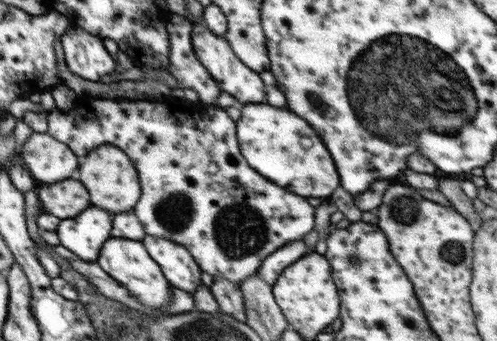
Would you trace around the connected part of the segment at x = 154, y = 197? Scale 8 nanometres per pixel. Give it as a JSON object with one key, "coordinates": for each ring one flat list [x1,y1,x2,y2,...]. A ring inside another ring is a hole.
{"coordinates":[[121,98,100,99,91,105,91,117,85,115,83,121,77,119,75,125,71,124,71,119,67,127,63,121,63,110,56,107,55,111,49,111,49,131,46,132,69,146,78,159,85,158,89,151,101,145,121,148,129,156,139,177,141,196,133,211,143,225,145,234,180,244,193,256,202,271,213,278,222,277,240,285,258,273,263,260,271,253,292,241,303,240,305,235,314,230,316,208,311,207,307,198,278,187,247,164,240,152,236,122,229,118,225,109,209,105,206,107,205,127,201,127,201,119,193,121,191,127,185,127,174,118,175,110,161,103],[69,129,71,135,79,133,81,139,63,139]]}

